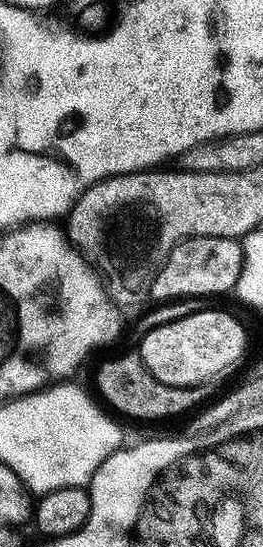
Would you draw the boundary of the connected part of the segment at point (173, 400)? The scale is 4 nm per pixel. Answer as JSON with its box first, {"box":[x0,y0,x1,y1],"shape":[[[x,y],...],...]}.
{"box":[97,353,211,419],"shape":[[[138,353],[126,355],[123,359],[106,359],[98,367],[99,392],[97,391],[97,394],[99,396],[102,394],[107,399],[105,402],[119,416],[127,415],[130,419],[170,419],[173,415],[182,415],[185,411],[190,411],[193,407],[200,406],[209,397],[210,390],[211,388],[206,385],[173,387],[167,383],[161,383],[142,364],[141,354]]]}

